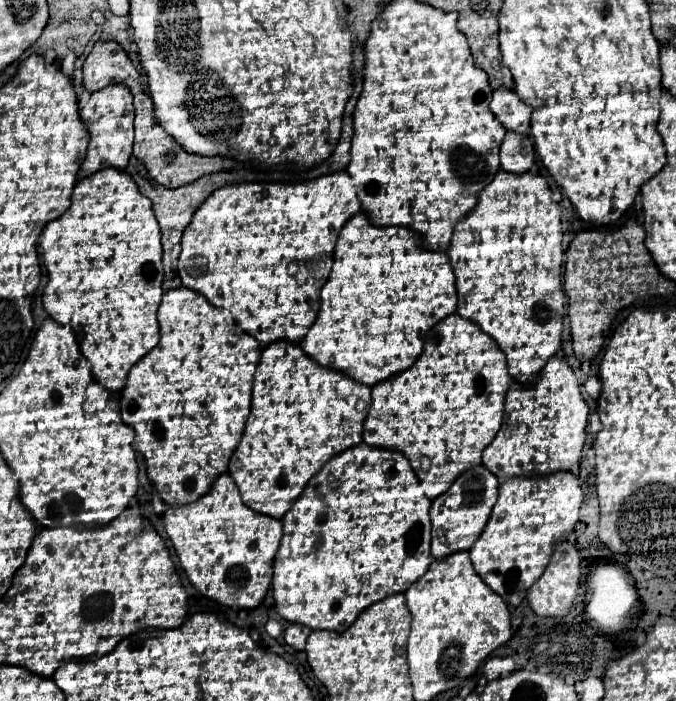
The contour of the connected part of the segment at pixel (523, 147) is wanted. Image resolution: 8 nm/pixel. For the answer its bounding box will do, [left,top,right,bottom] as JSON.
[501,132,535,174]

